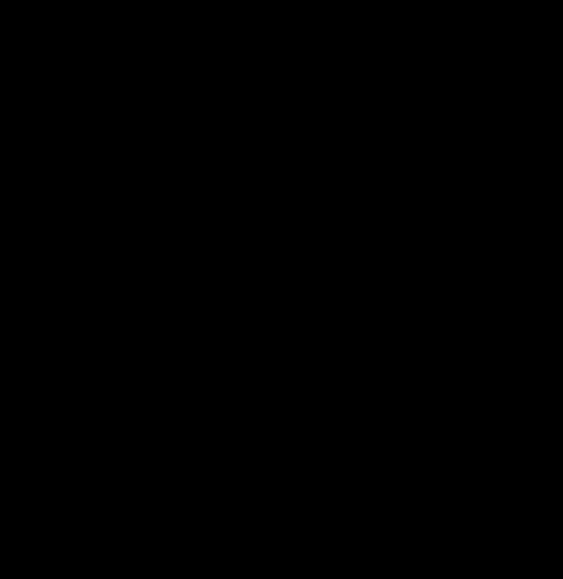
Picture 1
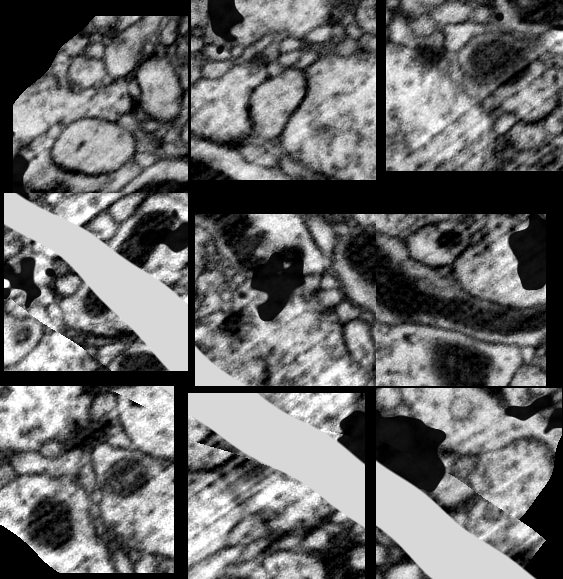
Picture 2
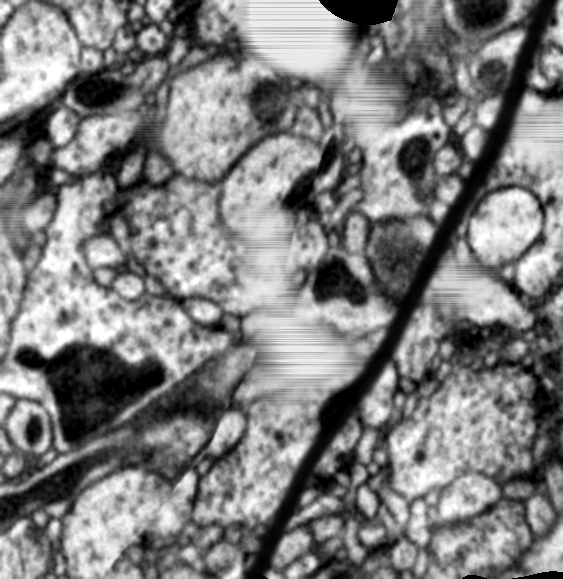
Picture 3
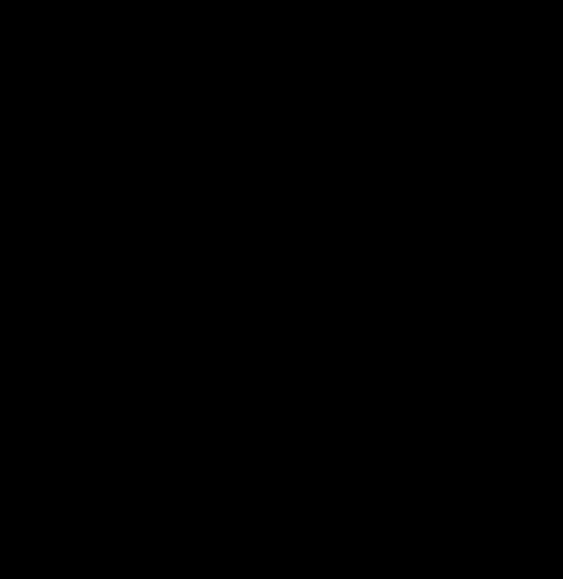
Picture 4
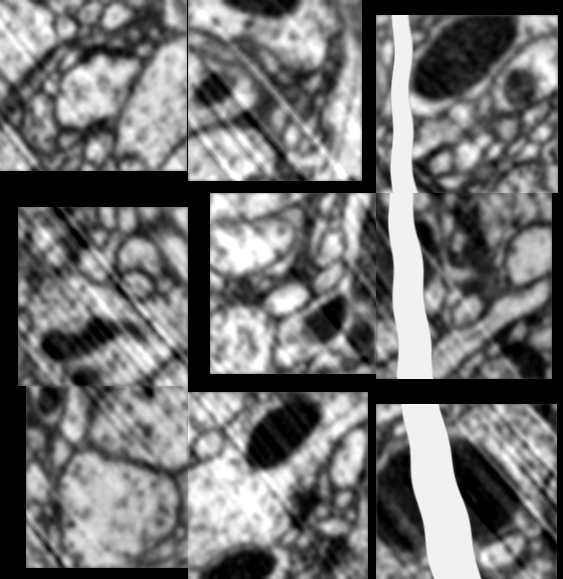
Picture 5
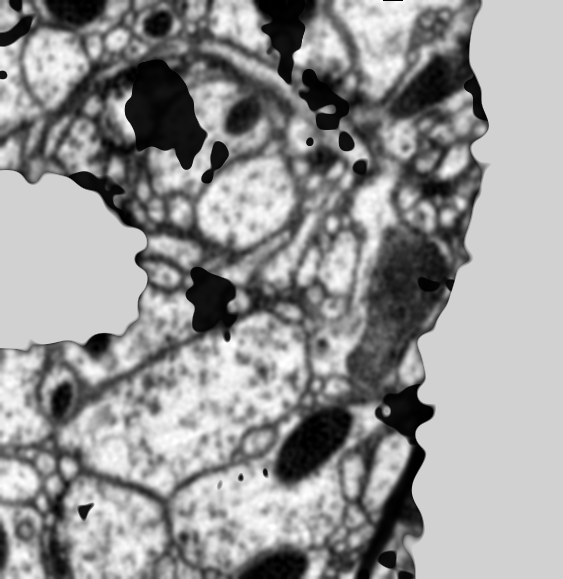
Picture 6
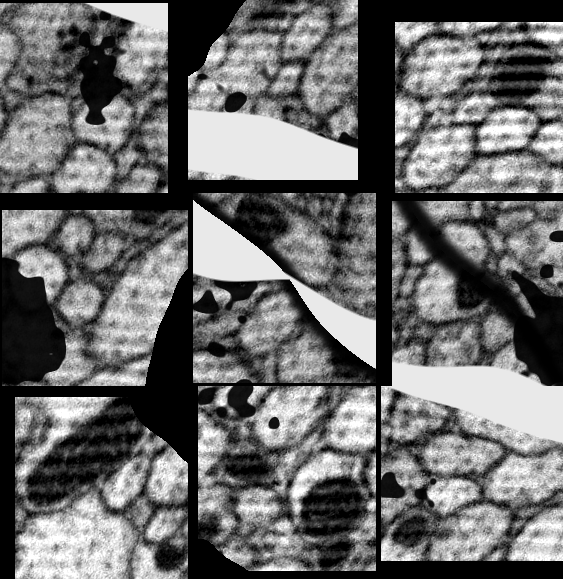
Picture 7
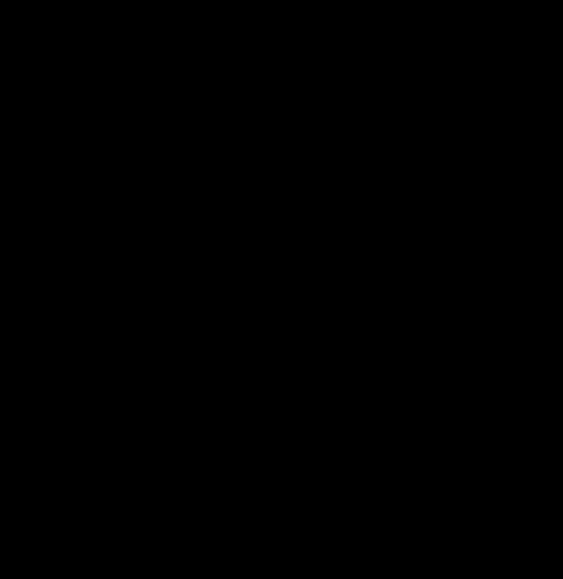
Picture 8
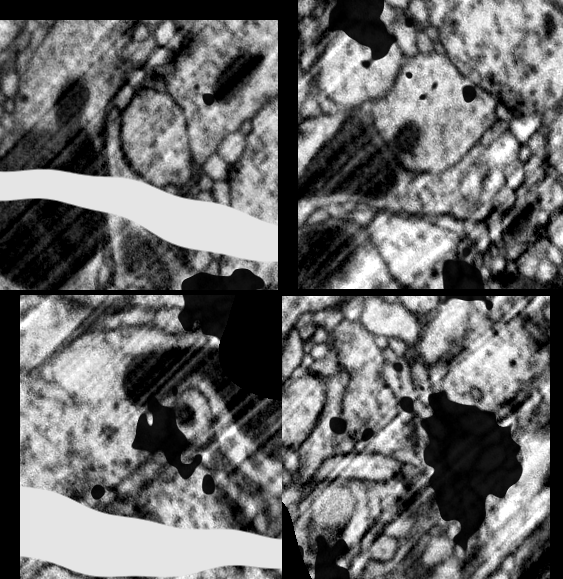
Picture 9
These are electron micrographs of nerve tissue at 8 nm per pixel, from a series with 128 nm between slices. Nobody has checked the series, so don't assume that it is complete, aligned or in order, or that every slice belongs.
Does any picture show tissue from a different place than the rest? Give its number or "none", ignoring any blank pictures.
7

